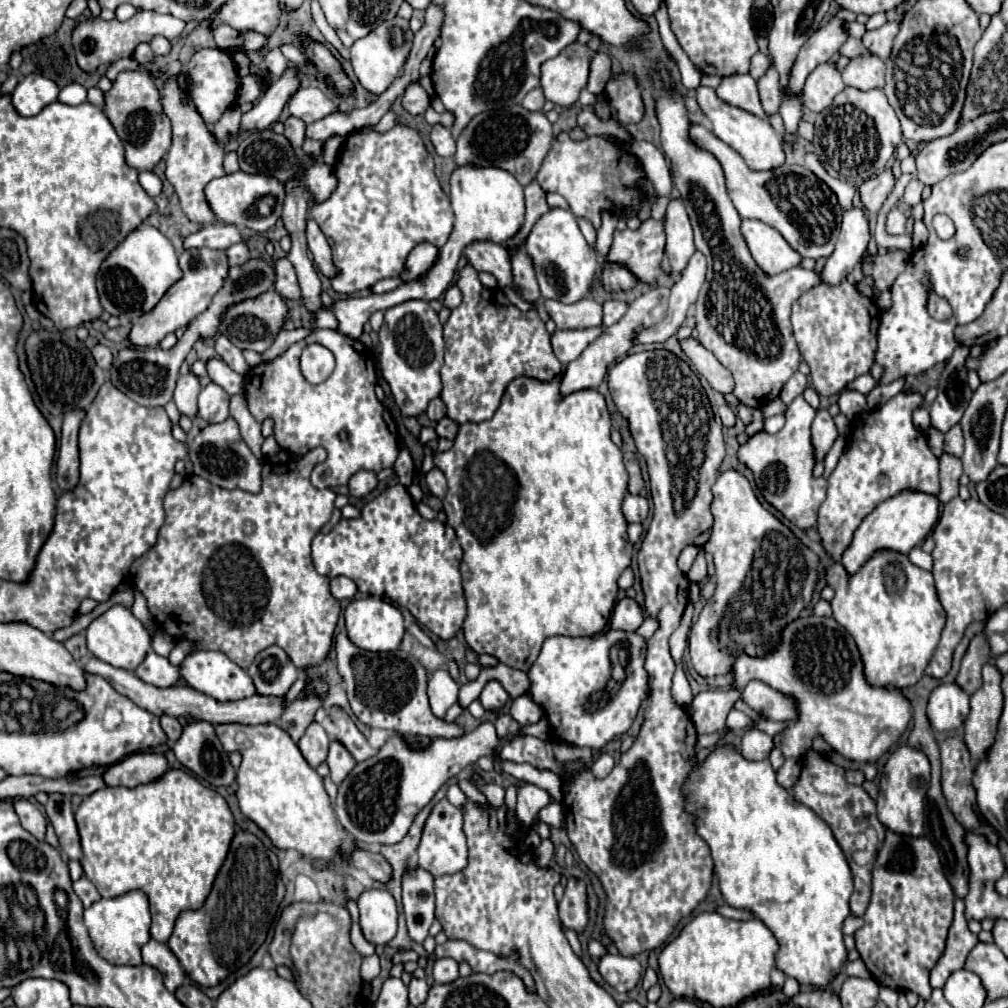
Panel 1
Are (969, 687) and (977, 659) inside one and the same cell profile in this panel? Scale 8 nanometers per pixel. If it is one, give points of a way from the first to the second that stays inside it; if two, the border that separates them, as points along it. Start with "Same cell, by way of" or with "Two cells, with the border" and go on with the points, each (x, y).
Same cell, by way of (973, 673)

